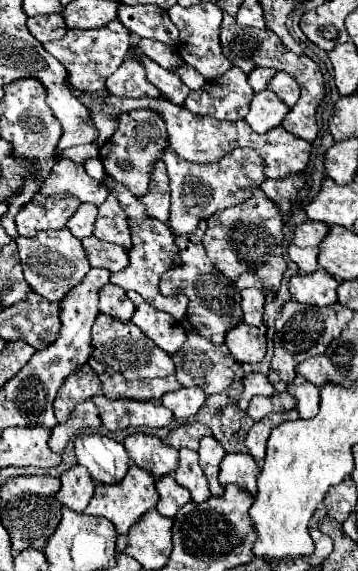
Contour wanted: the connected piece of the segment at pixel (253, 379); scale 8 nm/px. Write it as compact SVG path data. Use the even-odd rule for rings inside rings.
M250 373L250 375L244 377L244 393L242 393L240 401L238 401L238 407L246 411L250 399L252 399L254 395L264 395L264 397L272 397L272 395L274 395L272 383L270 383L268 377L262 375L262 373Z

